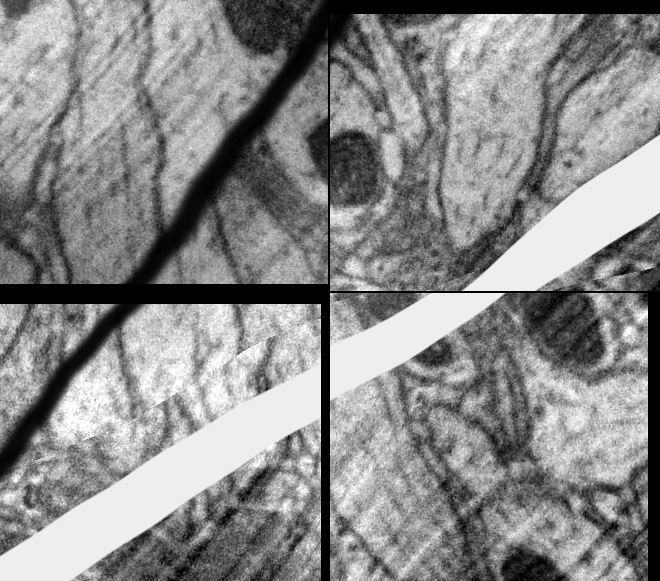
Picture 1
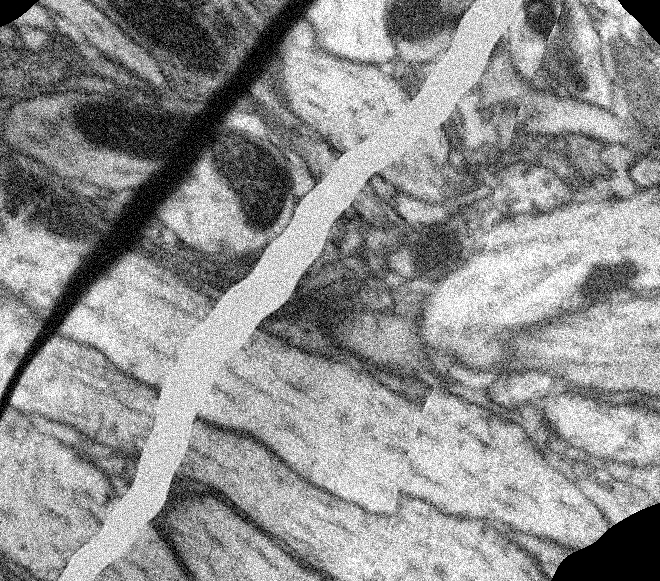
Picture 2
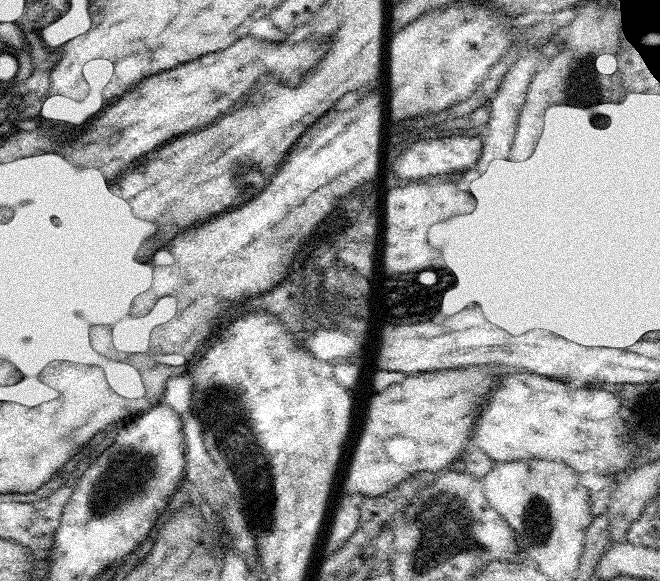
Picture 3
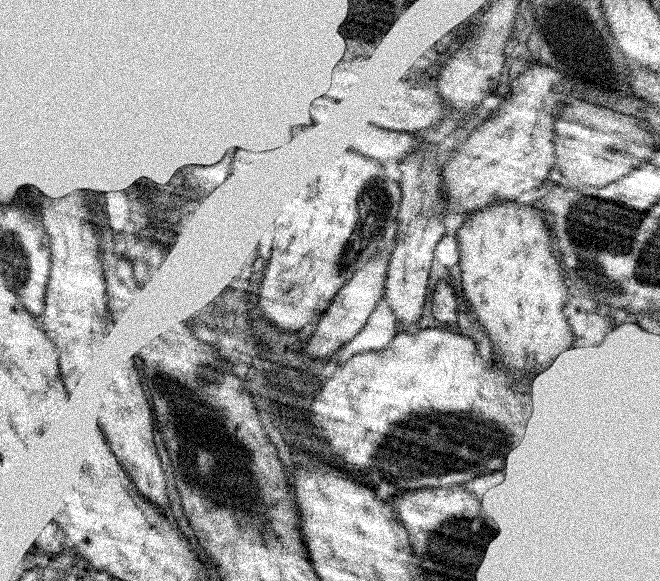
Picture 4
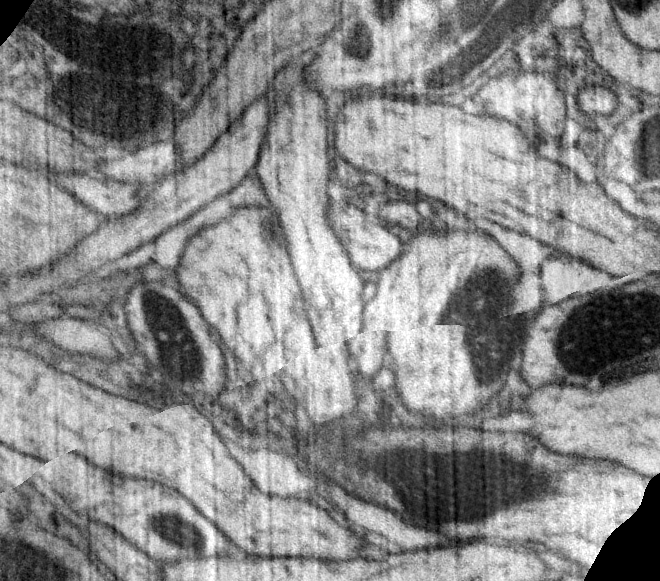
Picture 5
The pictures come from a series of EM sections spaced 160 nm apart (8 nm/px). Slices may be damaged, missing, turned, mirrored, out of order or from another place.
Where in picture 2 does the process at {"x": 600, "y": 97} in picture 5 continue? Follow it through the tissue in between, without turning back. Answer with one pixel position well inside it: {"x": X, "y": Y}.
{"x": 647, "y": 171}

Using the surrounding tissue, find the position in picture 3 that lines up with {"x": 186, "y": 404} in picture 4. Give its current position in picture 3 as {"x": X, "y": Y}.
{"x": 209, "y": 162}

